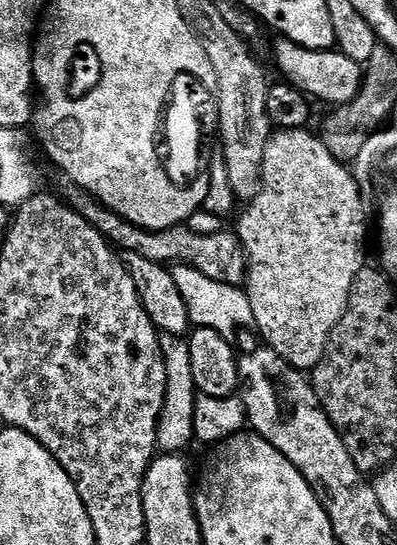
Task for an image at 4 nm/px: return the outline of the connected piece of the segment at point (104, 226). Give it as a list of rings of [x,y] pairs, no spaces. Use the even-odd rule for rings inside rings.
[[[66,186],[63,199],[72,207],[79,217],[88,221],[103,238],[118,252],[139,253],[139,257],[147,257],[147,261],[155,261],[166,265],[184,265],[203,273],[203,277],[211,277],[211,281],[219,281],[223,285],[244,288],[245,274],[249,272],[249,262],[236,230],[222,229],[210,235],[200,235],[192,231],[188,225],[168,227],[166,231],[148,231],[107,209],[94,195],[81,187]]]

